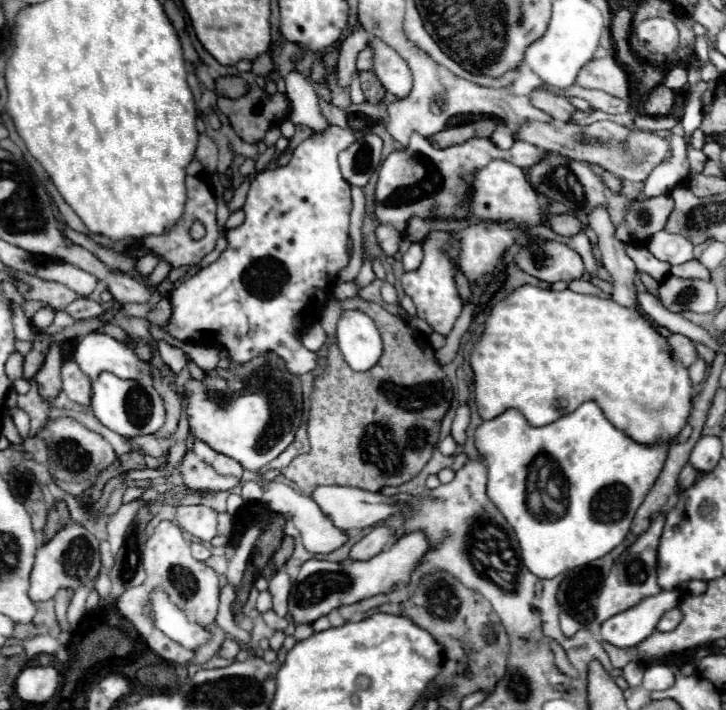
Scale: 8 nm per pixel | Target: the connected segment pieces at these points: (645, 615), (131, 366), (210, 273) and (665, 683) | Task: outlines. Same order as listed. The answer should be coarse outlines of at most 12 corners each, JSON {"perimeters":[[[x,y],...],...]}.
{"perimeters":[[[679,591],[645,597],[607,619],[601,639],[635,647],[679,603]],[[101,331],[77,343],[73,359],[89,379],[103,371],[121,379],[151,373]],[[350,128],[261,171],[165,331],[247,363],[299,341],[349,263]],[[669,665],[647,667],[643,687],[647,691],[669,689],[675,673]]]}

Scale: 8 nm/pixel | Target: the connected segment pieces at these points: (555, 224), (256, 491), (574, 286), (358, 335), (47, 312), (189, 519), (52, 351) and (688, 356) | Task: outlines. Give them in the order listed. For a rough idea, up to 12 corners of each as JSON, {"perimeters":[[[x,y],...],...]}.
{"perimeters":[[[547,213],[551,229],[559,235],[583,231],[575,217],[557,217]],[[255,481],[241,487],[245,501],[259,501],[261,487]],[[571,281],[569,289],[597,297],[611,297],[591,281]],[[357,309],[339,315],[335,339],[353,371],[383,353],[373,319]],[[41,307],[33,315],[33,325],[43,329],[51,325],[55,309]],[[175,505],[177,525],[201,541],[217,535],[217,511]],[[53,341],[35,375],[39,393],[51,401],[61,391],[61,349]],[[667,335],[671,355],[689,367],[697,351],[691,339]]]}

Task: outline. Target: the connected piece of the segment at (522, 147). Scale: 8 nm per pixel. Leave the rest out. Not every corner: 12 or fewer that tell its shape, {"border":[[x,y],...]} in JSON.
{"border":[[413,133],[379,169],[375,219],[469,215],[473,173],[547,153],[491,139],[449,149]]}

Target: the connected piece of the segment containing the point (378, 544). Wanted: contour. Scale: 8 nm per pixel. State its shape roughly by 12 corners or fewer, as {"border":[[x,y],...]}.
{"border":[[377,525],[355,547],[351,559],[371,559],[393,543],[395,533]]}

